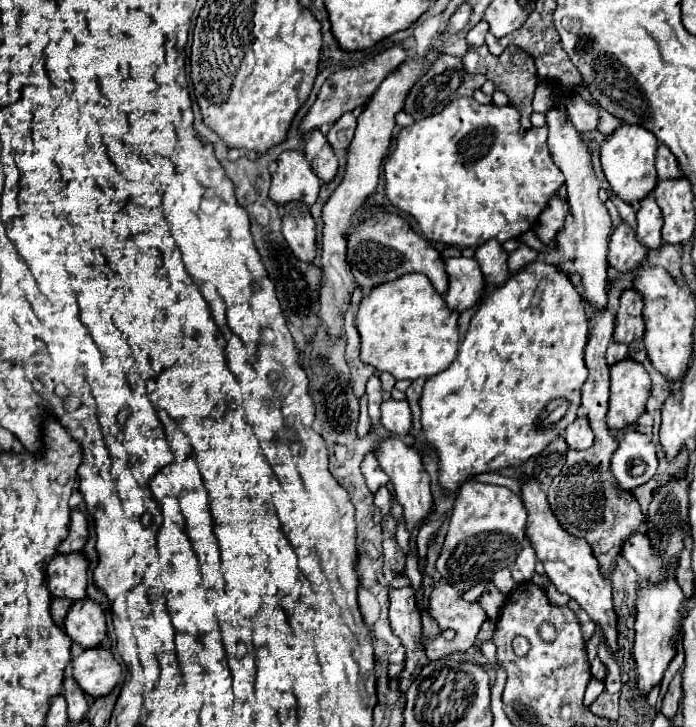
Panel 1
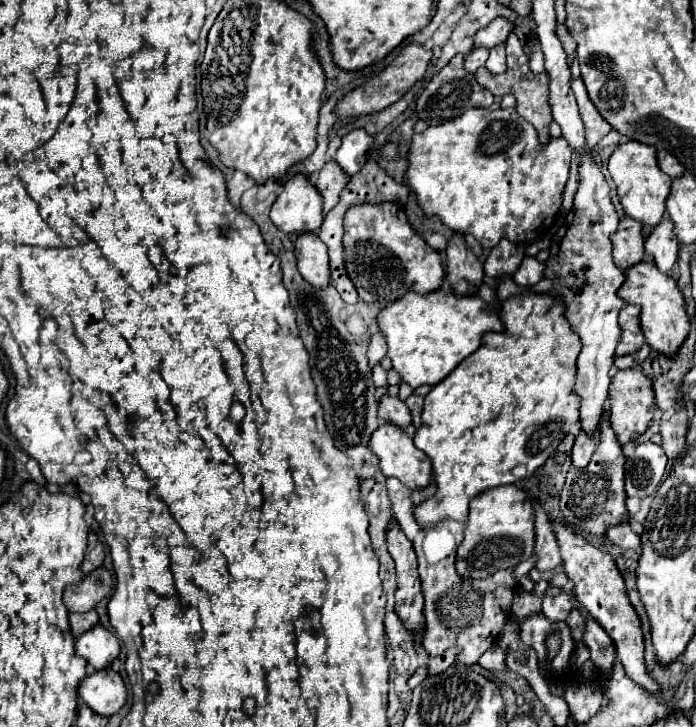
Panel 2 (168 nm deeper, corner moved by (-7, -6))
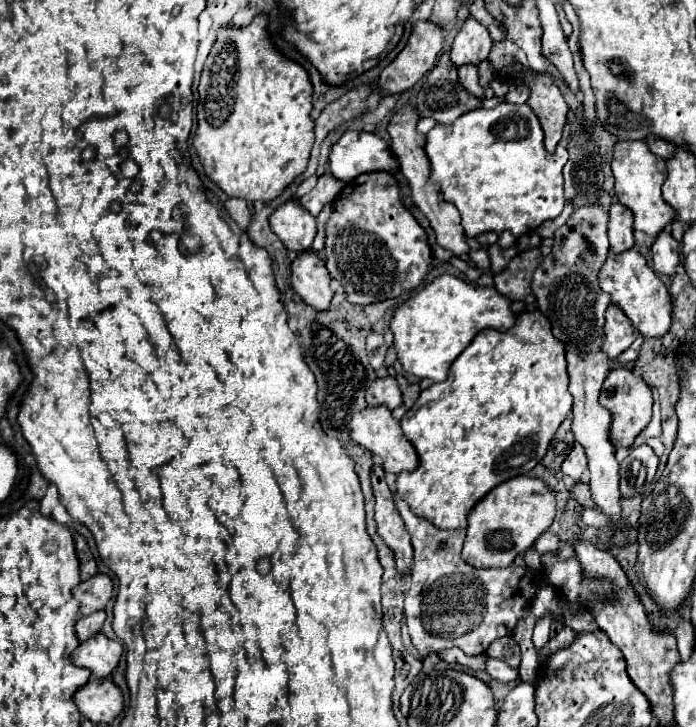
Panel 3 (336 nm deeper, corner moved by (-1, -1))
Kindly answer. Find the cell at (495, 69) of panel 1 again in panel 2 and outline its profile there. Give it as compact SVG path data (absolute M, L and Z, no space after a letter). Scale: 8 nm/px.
M511 32L507 38L507 72L505 74L491 74L487 68L479 68L475 72L477 82L491 90L493 96L505 96L505 94L515 94L517 96L517 112L535 126L539 140L541 142L549 142L549 124L553 122L551 118L551 106L547 102L547 86L549 86L549 78L547 74L535 74L529 68L529 58L525 56L519 38Z

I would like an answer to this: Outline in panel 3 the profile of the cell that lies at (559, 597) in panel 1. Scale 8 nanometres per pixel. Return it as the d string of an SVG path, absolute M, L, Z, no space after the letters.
M541 615L537 619L537 625L535 625L535 631L533 631L533 645L535 649L541 649L547 641L549 641L549 627L551 627L551 615Z

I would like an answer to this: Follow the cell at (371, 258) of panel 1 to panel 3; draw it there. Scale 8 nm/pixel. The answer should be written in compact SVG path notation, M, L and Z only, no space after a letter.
M387 171L365 173L355 181L347 183L333 203L331 219L327 221L327 269L331 277L341 281L347 289L347 299L357 305L369 305L399 297L401 291L415 291L427 277L433 261L433 251L427 243L425 229L415 221L415 217L401 205L397 179Z

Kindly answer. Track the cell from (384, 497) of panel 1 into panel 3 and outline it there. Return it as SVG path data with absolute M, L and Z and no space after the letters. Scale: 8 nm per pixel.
M523 311L517 315L515 325L503 333L499 333L495 329L485 329L475 335L475 339L467 345L467 349L453 361L451 369L449 369L449 377L441 383L433 383L429 389L421 391L417 403L405 413L405 417L401 419L401 429L406 438L415 445L417 453L419 453L419 467L411 473L399 473L397 475L397 491L401 493L401 497L409 503L411 511L417 517L423 517L427 521L431 521L433 525L437 525L439 529L465 529L467 527L467 513L473 509L473 505L483 499L493 487L497 487L499 483L513 479L517 475L523 475L527 471L531 471L543 457L545 451L557 431L557 427L563 423L563 419L569 415L571 411L571 393L567 391L567 361L565 361L565 347L563 343L553 337L549 319L539 311Z

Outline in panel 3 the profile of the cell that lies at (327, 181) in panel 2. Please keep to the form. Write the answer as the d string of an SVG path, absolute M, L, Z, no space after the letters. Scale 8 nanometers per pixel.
M331 173L327 175L321 175L319 179L317 179L317 185L307 193L307 195L303 195L301 199L299 199L299 203L311 213L311 215L319 215L319 211L323 209L323 205L327 205L327 203L331 203L339 193L341 193L341 189L345 187L345 181L339 181L339 179L335 179Z

